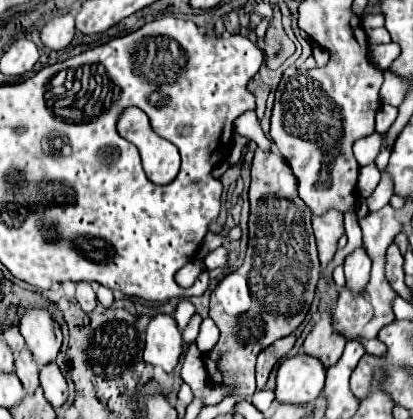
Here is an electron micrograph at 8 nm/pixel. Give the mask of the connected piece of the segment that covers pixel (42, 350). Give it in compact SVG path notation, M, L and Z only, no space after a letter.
M43 308L27 310L19 320L19 330L39 366L45 366L55 360L63 336L59 324L51 318L47 310Z

